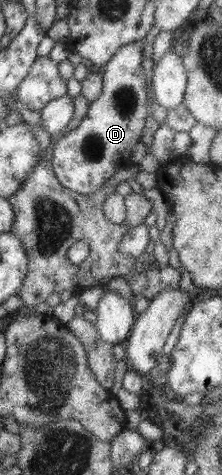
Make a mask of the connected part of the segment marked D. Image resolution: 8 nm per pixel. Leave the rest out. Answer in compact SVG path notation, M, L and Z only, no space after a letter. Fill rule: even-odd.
M145 40L134 41L120 47L113 55L112 59L100 68L103 76L103 91L101 95L90 103L87 115L83 117L78 128L67 132L61 139L56 141L53 149L52 169L63 187L76 191L81 195L89 195L103 187L107 181L118 170L123 170L135 165L131 162L134 155L135 145L141 141L145 122L147 121L149 105L147 96L147 81L143 74L142 51Z

